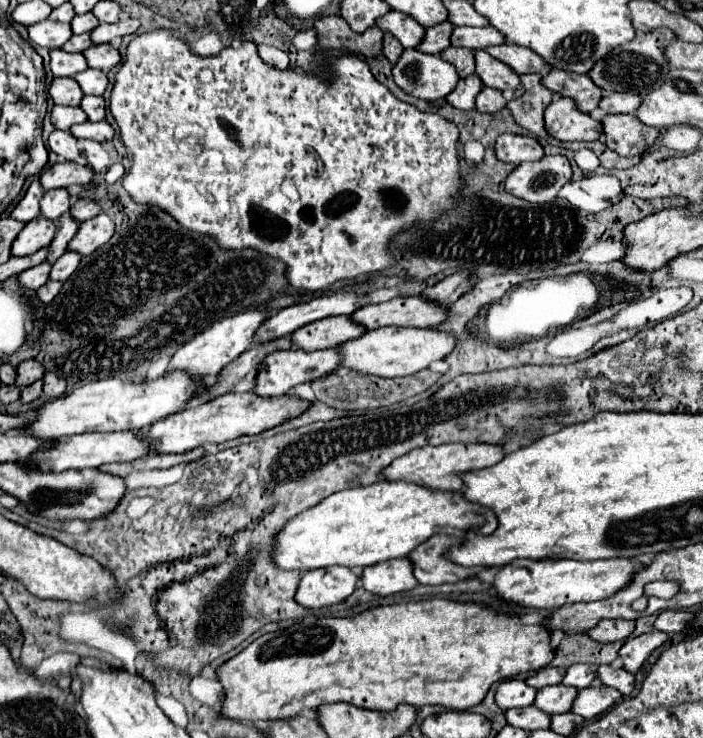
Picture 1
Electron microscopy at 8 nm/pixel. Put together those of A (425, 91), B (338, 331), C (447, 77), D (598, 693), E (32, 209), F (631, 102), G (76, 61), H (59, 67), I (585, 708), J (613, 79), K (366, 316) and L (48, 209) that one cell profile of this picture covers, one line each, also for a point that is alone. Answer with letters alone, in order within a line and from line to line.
A C
B
D I
E
F
G H
J
K
L

